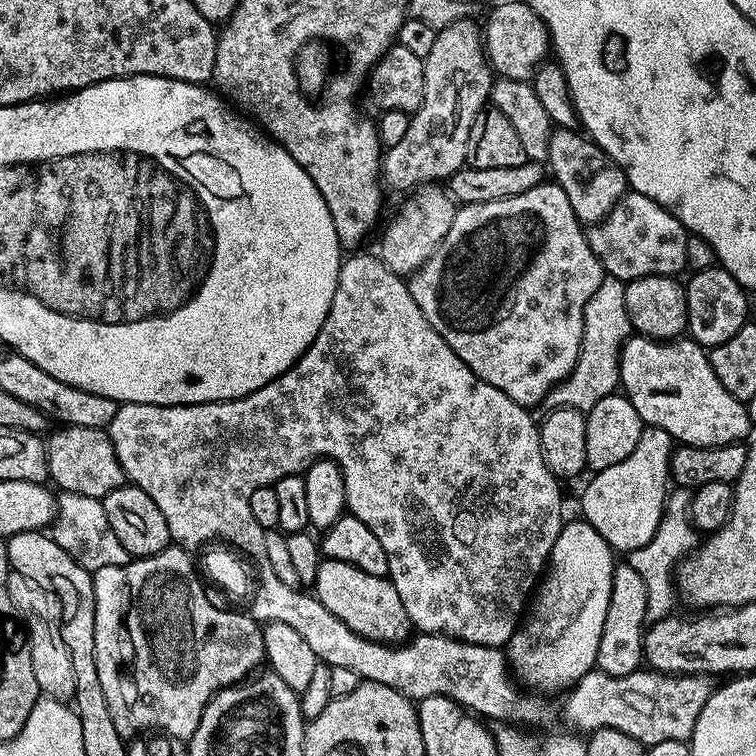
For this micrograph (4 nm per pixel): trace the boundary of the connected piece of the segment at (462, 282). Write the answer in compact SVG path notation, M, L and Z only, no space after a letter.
M545 182L534 186L534 190L526 190L526 194L514 194L514 198L498 198L498 202L478 202L457 207L456 217L454 222L450 222L446 238L442 238L438 250L430 254L426 263L412 273L407 285L414 302L418 302L418 310L426 314L426 322L430 322L430 326L434 326L438 334L442 334L450 350L454 350L454 354L458 354L458 358L462 358L462 362L466 362L466 366L470 366L470 370L474 370L478 378L502 390L502 394L518 402L520 408L532 410L535 409L535 404L536 407L543 405L546 394L550 394L553 386L560 384L574 370L582 346L586 302L590 302L594 290L598 290L605 275L600 259L588 244L585 225L574 214L570 198L566 198L566 190L559 188L555 182Z

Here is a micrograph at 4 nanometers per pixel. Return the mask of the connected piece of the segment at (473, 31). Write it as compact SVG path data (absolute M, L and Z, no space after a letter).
M466 19L454 22L452 25L446 26L444 29L437 31L436 37L434 38L434 47L430 50L430 54L426 54L426 58L424 59L424 97L422 98L422 106L418 106L418 110L411 113L408 121L408 129L406 130L405 136L402 137L402 142L398 142L398 146L387 149L382 156L382 184L385 189L393 188L396 192L404 192L403 194L408 194L425 184L447 181L458 169L465 167L466 161L470 156L468 151L470 130L474 126L478 114L483 112L486 105L489 103L492 94L492 82L494 79L494 73L484 51L482 28L479 23L477 25L476 23L477 21L475 19Z

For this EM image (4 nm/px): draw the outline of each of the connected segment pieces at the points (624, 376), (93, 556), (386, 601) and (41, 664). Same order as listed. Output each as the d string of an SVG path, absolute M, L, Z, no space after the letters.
M639 334L629 336L620 352L620 388L634 410L638 410L645 425L666 430L677 445L717 448L720 444L743 441L743 436L750 431L745 401L734 398L734 394L730 394L730 390L718 382L718 374L714 374L714 366L708 361L708 352L691 338L662 341Z
M60 492L56 502L56 518L50 528L53 540L78 562L86 571L93 573L102 570L102 566L122 566L130 557L126 546L118 542L118 534L110 530L110 522L106 522L106 510L103 503L86 494Z
M324 558L318 566L314 595L331 614L342 618L342 622L347 628L354 630L354 634L362 634L362 638L379 640L386 644L409 639L410 621L407 608L388 578L366 574L366 570L358 570L346 562Z
M14 571L8 573L8 593L28 626L34 678L38 678L41 693L54 700L71 701L76 694L74 662L62 638L62 609L56 594L38 586L38 582L30 582L30 578Z

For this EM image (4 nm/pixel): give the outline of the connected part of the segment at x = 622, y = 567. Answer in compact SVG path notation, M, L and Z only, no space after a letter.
M627 562L617 563L611 580L609 609L598 644L597 671L611 677L626 677L641 669L644 662L644 633L646 631L646 586Z

